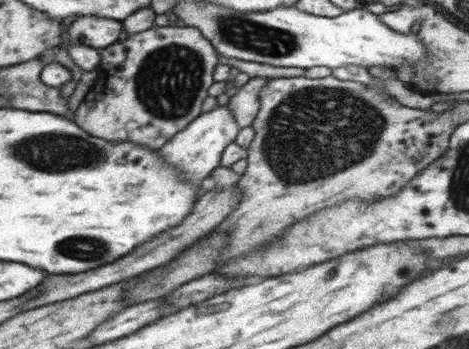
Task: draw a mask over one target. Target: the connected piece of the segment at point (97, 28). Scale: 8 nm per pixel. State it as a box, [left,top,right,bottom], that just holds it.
[68,16,123,50]

